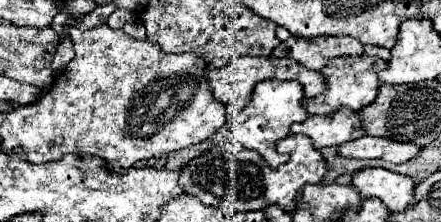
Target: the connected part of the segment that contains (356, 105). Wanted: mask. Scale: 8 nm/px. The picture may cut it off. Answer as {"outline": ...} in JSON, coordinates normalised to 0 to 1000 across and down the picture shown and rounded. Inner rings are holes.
{"outline":[[[766,252],[762,270],[748,270],[748,288],[739,288],[739,306],[730,306],[730,333],[739,342],[739,414],[730,414],[730,432],[712,432],[712,441],[689,441],[685,477],[694,486],[698,514],[748,514],[766,486],[794,486],[794,495],[816,495],[830,468],[839,468],[853,423],[857,423],[857,342],[853,324],[871,315],[875,279],[862,261],[844,261],[844,252]]]}

